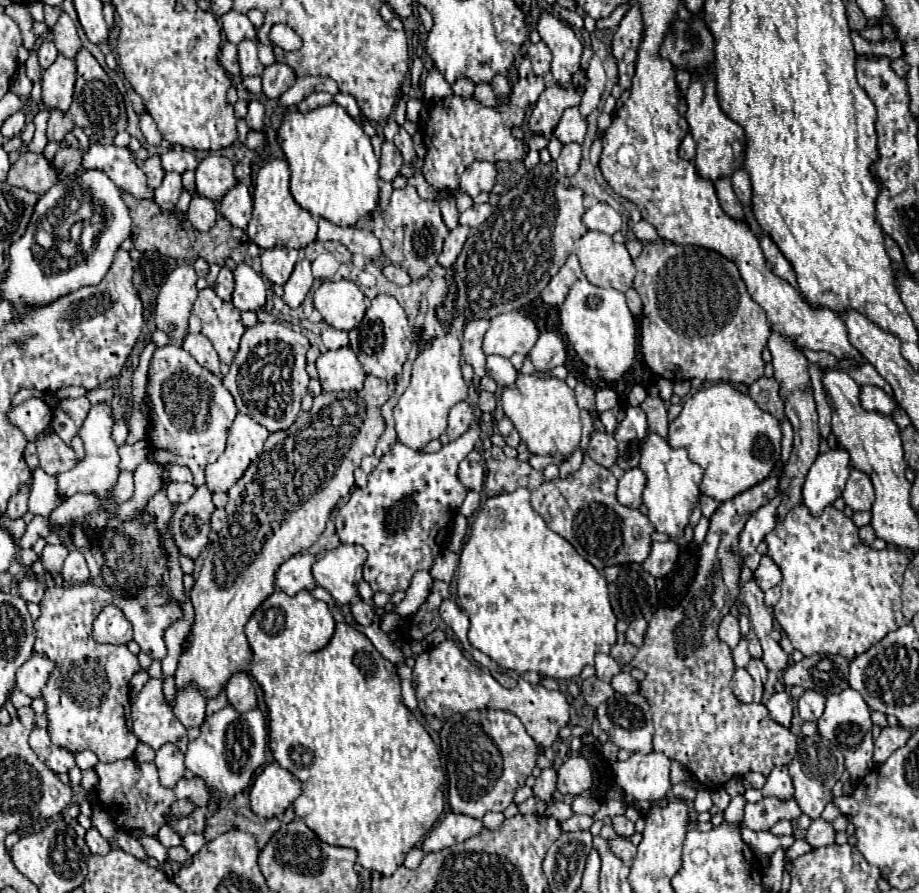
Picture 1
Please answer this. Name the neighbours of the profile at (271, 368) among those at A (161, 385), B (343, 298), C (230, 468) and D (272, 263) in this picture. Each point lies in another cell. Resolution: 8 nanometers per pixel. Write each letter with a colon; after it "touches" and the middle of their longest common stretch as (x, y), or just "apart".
A: touches (230, 393)
B: apart
C: touches (255, 421)
D: apart

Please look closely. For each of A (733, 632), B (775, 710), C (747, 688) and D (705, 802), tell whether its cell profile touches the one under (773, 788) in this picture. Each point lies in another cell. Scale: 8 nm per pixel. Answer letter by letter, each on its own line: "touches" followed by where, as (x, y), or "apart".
A: apart
B: apart
C: apart
D: apart

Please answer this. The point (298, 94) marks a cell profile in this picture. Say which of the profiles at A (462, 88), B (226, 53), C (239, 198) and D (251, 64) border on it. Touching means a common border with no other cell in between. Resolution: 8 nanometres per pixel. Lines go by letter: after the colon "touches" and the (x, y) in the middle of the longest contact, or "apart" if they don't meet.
A: apart
B: apart
C: apart
D: apart

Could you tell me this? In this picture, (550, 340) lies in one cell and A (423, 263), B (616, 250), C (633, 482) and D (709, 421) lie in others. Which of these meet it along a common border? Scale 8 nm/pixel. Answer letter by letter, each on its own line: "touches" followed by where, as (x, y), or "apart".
A: apart
B: apart
C: apart
D: apart

